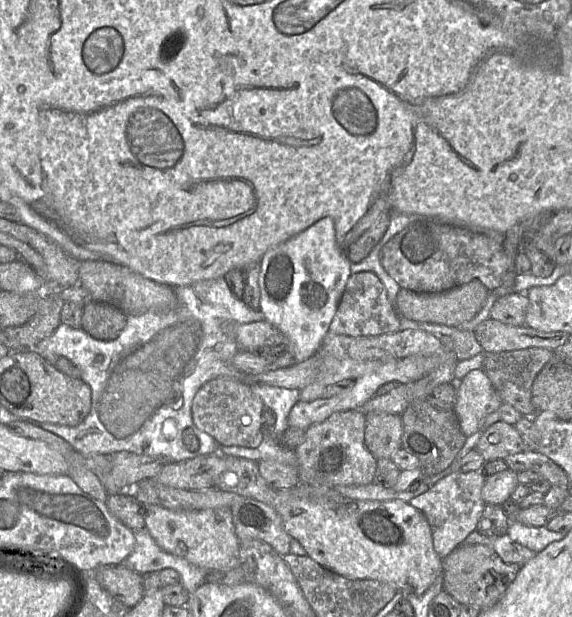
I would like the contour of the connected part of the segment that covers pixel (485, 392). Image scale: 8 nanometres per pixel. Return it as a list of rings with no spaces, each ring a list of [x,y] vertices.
[[[482,369],[470,371],[457,382],[454,413],[463,434],[468,437],[483,431],[483,421],[502,404]]]

